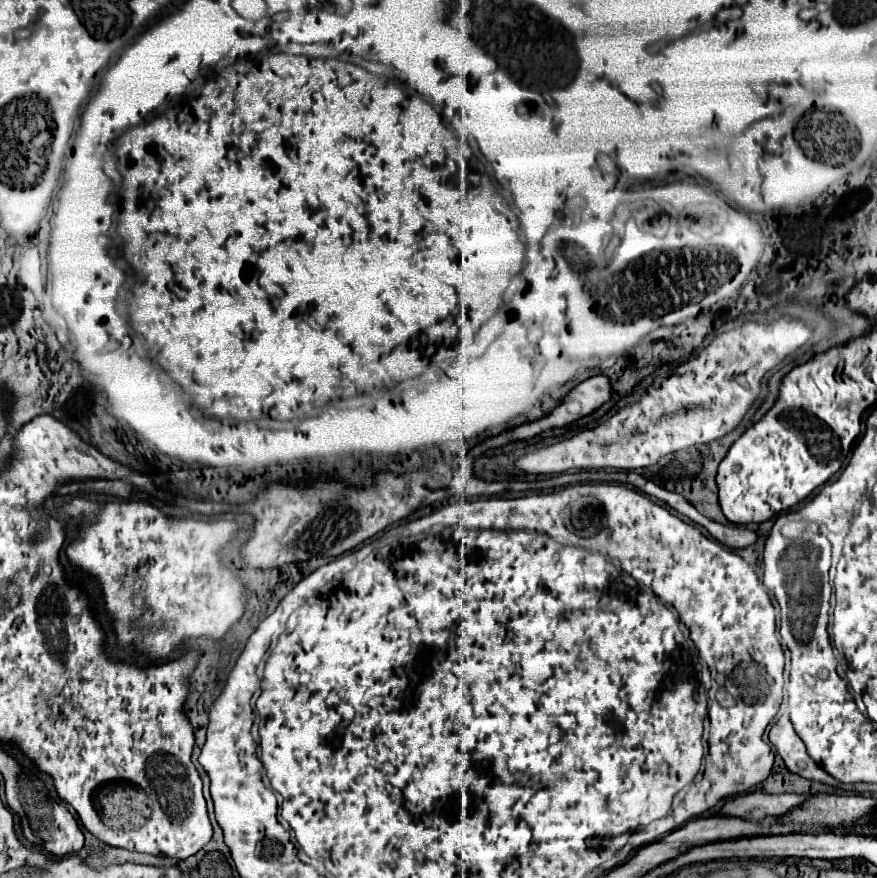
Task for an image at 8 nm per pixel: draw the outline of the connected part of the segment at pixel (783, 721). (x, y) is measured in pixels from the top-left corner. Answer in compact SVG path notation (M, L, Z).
M787 715L779 717L777 723L771 727L769 731L769 741L777 747L779 755L783 757L787 769L791 773L797 773L805 779L811 781L819 781L819 783L827 783L831 787L841 787L843 791L849 789L849 785L843 785L839 781L835 781L833 777L829 777L829 773L825 773L807 753L805 743L801 741L801 737L795 733L793 723L789 721Z

